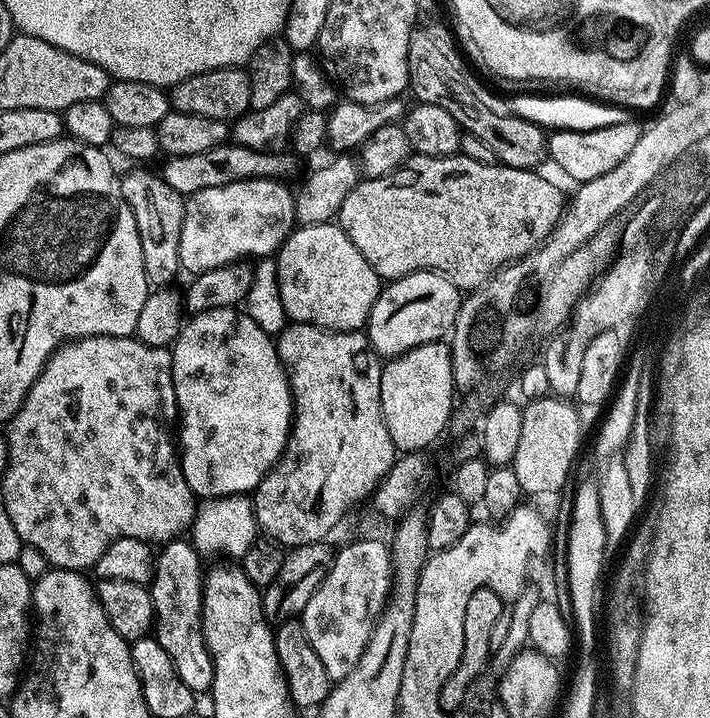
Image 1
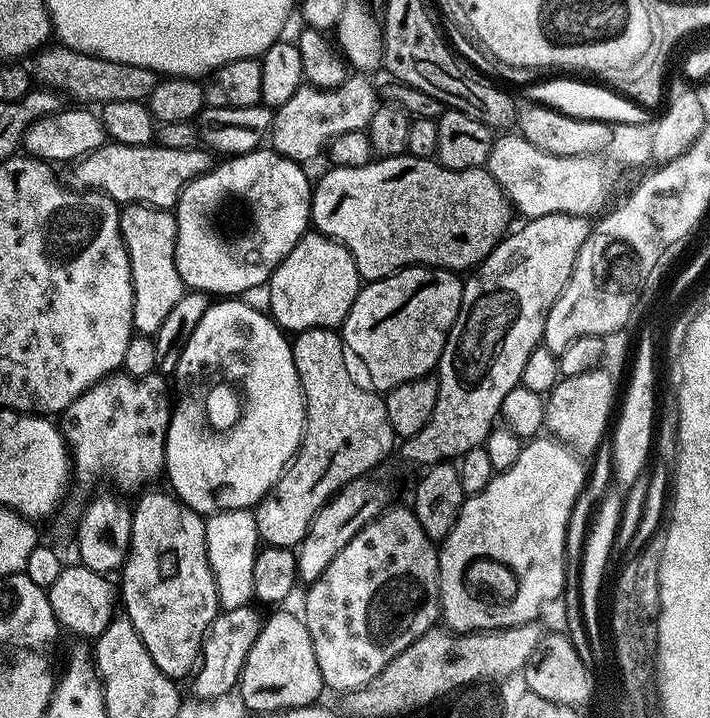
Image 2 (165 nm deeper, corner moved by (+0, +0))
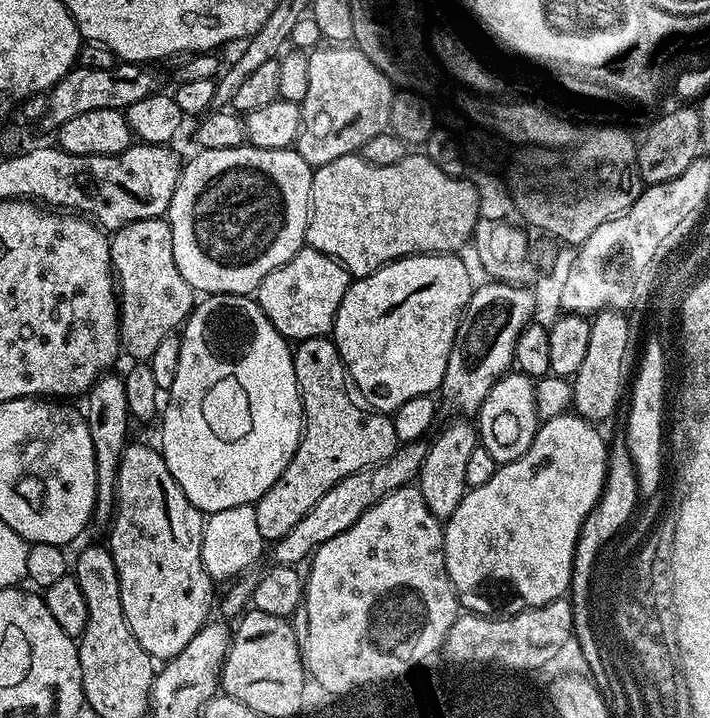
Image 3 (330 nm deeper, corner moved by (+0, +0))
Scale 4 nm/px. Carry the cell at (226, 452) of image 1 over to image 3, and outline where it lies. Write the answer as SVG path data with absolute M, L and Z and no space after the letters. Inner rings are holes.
M218 292L205 295L201 300L204 301L201 304L199 301L193 307L192 313L182 325L178 374L174 374L172 387L166 392L166 403L163 405L162 419L159 421L161 424L158 448L170 474L174 474L174 482L178 482L178 486L182 486L182 494L186 494L186 498L190 498L190 502L199 512L211 514L218 510L230 510L230 506L255 505L256 501L262 498L262 494L266 494L266 490L270 490L270 486L274 486L274 482L278 482L282 470L286 470L290 458L300 444L300 437L304 430L304 402L300 398L300 387L294 374L293 349L290 347L289 341L284 339L284 335L272 325L270 318L266 318L266 314L251 295L235 296Z

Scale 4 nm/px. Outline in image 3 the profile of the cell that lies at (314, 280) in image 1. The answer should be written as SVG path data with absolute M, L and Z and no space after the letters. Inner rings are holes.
M305 246L290 258L290 262L262 278L254 299L285 340L299 342L315 336L327 337L331 333L349 283L348 271L334 258Z

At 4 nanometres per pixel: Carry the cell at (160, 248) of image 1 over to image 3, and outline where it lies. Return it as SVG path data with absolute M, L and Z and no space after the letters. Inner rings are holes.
M155 216L122 226L110 236L112 270L118 285L120 342L136 362L151 361L158 342L176 332L194 307L194 289L174 262L174 234L167 219Z

